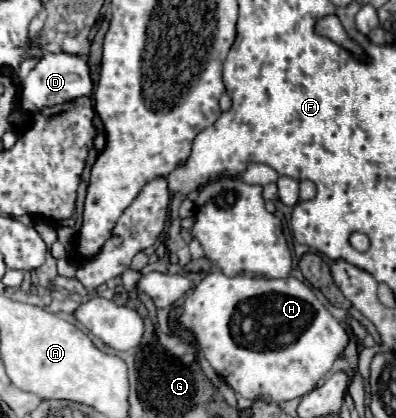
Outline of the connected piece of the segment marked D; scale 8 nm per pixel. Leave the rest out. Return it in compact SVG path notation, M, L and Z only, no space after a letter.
M46 53L42 59L38 59L34 69L28 73L28 77L20 81L20 87L22 87L20 107L24 111L36 113L42 107L54 107L54 105L68 103L84 95L90 97L94 83L92 83L90 65L86 59L78 55L70 55L70 53Z

